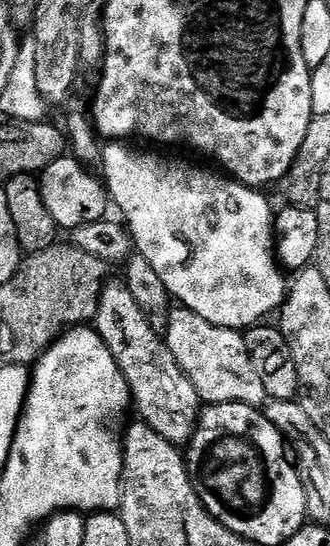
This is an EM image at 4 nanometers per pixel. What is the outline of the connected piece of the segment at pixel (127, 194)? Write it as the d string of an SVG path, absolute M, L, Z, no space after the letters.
M110 143L103 148L100 173L111 202L123 213L133 248L152 263L171 298L216 327L239 331L265 322L273 309L281 310L286 302L288 277L276 256L275 214L272 209L270 213L269 203L258 194L261 192L221 172L197 169L186 161L169 161L166 157L145 157L140 150L126 145Z

